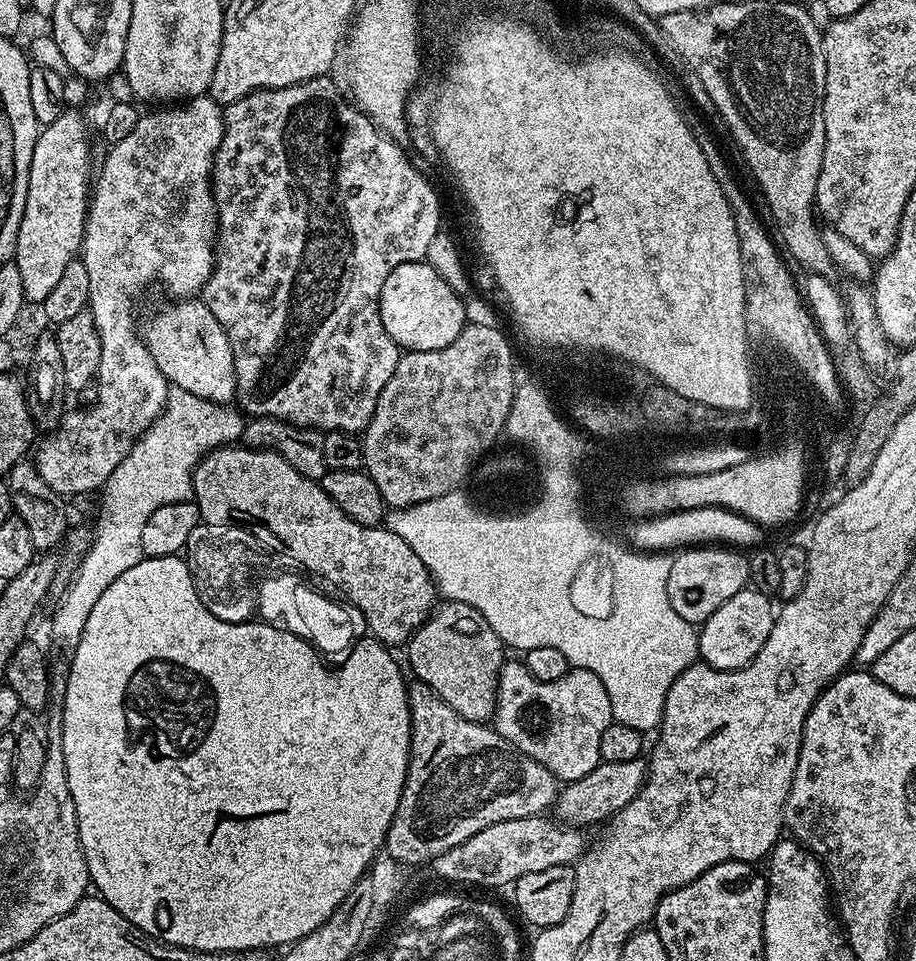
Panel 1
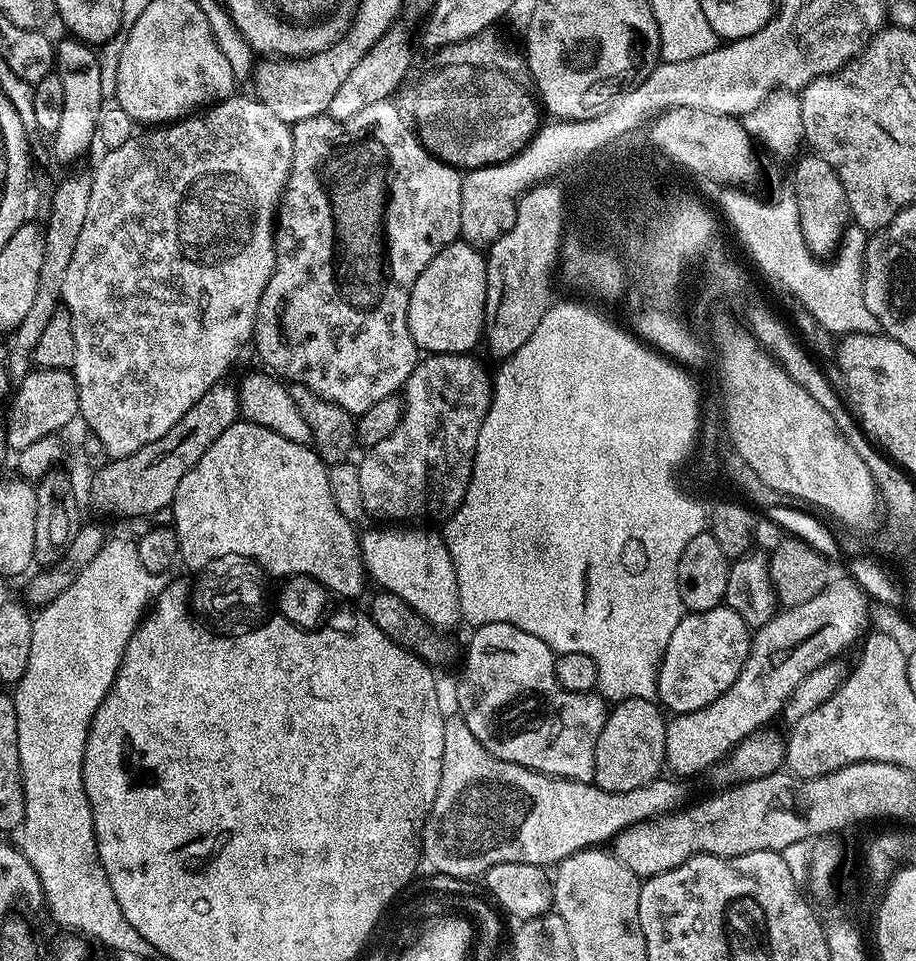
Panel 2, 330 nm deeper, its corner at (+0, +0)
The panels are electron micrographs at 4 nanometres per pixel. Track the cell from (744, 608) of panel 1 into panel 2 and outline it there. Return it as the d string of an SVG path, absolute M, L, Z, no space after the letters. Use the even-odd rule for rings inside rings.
M721 606L705 612L688 612L678 622L674 634L670 634L670 642L666 646L664 660L660 663L659 703L672 714L693 712L710 706L710 702L714 702L714 698L726 694L726 690L730 690L730 686L734 686L748 657L749 647L750 629L748 624L742 622L742 618L738 618L738 614L734 614L734 610L730 610L727 606Z

